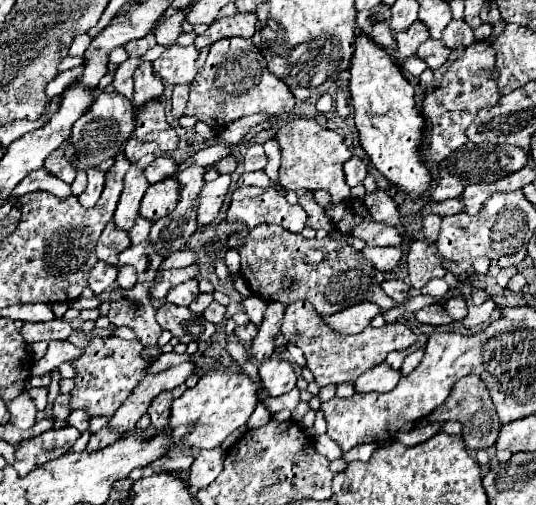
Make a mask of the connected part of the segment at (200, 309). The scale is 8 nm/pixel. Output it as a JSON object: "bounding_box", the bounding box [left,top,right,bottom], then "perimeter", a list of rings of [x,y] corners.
{"bounding_box":[190,293,214,315],"perimeter":[[[208,293],[208,295],[198,295],[198,299],[194,299],[194,303],[190,303],[190,309],[192,309],[194,313],[202,315],[202,313],[204,313],[204,309],[206,309],[212,301],[214,301],[212,293]]]}

